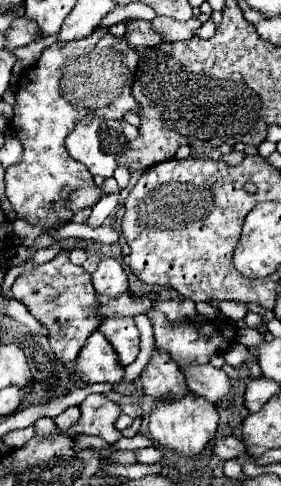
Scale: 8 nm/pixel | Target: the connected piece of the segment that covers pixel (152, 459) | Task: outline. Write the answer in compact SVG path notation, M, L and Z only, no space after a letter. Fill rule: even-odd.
M146 447L146 449L138 449L138 455L136 455L138 463L158 463L162 459L162 451L158 451L156 447Z

